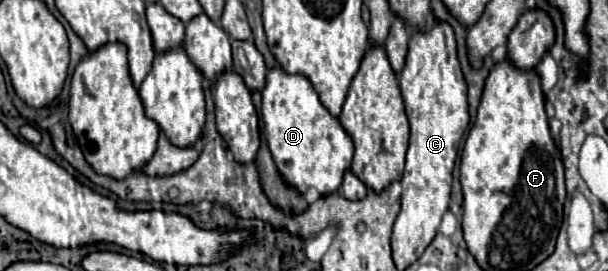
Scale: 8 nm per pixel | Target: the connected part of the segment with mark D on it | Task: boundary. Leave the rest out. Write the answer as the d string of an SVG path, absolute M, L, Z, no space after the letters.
M281 65L269 69L263 87L261 117L273 161L287 183L297 187L301 193L315 187L321 195L335 193L341 187L343 173L353 159L353 139L339 119L321 103L305 75L287 73Z

